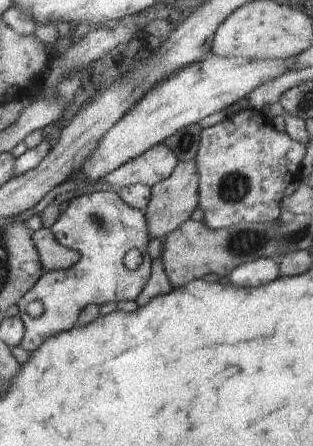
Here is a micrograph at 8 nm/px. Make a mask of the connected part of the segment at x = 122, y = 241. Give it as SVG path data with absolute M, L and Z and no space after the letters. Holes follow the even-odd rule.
M114 189L113 191L99 191L89 195L79 196L73 199L69 208L63 212L59 220L52 226L57 240L63 246L69 246L73 250L81 253L81 260L79 264L75 264L70 270L61 269L53 272L45 273L45 276L37 283L35 289L27 294L20 302L21 314L23 322L26 324L27 336L23 339L22 347L29 352L37 352L49 338L57 336L61 332L73 330L83 314L83 310L91 304L97 306L105 306L109 302L121 302L121 300L137 300L143 292L143 288L147 286L147 282L151 280L154 272L154 259L149 254L149 246L153 240L152 231L149 230L148 214L142 210L129 206L124 198L121 198L121 193ZM138 248L143 252L144 263L138 270L131 270L125 264L125 256L133 250ZM40 300L43 303L45 312L43 315L35 318L27 312L27 307L31 302Z

